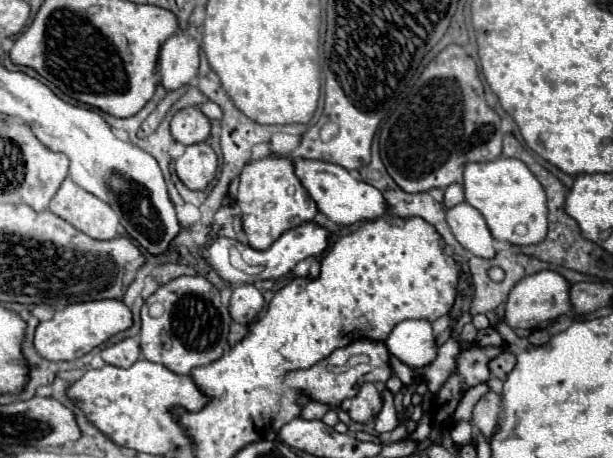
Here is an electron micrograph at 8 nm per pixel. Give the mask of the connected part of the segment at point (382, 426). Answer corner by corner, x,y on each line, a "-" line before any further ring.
382,389
382,411
376,415
376,433
392,431
398,425
398,415
392,405
392,393
388,389

